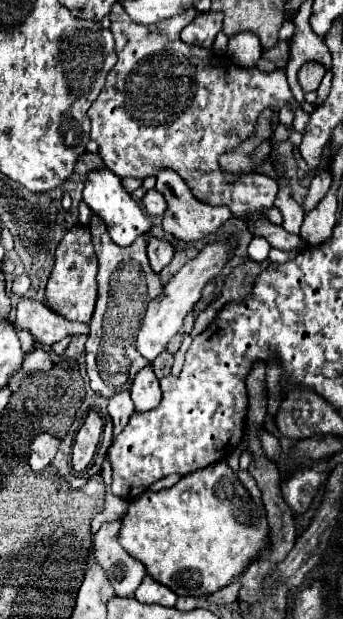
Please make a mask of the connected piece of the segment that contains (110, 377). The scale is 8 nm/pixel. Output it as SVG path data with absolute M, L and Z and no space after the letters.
M92 216L90 234L98 258L98 300L86 340L86 374L90 378L90 388L98 396L112 398L112 394L118 394L118 390L130 390L130 378L134 378L134 374L148 364L136 352L134 342L142 314L148 302L162 294L162 284L158 274L148 264L146 238L138 238L132 246L122 248L110 242L108 230L98 216Z

